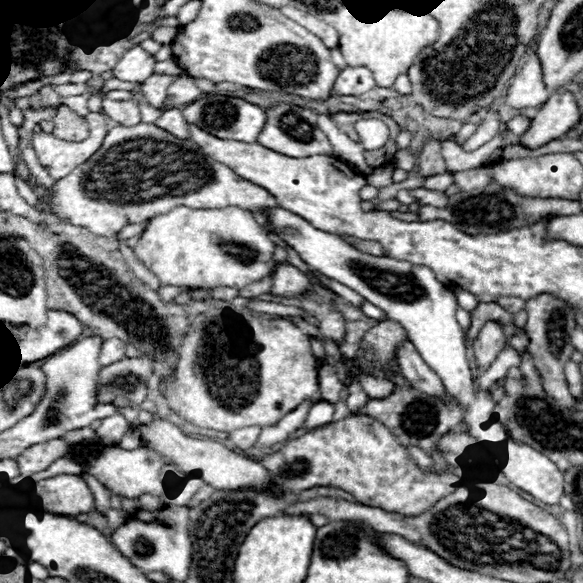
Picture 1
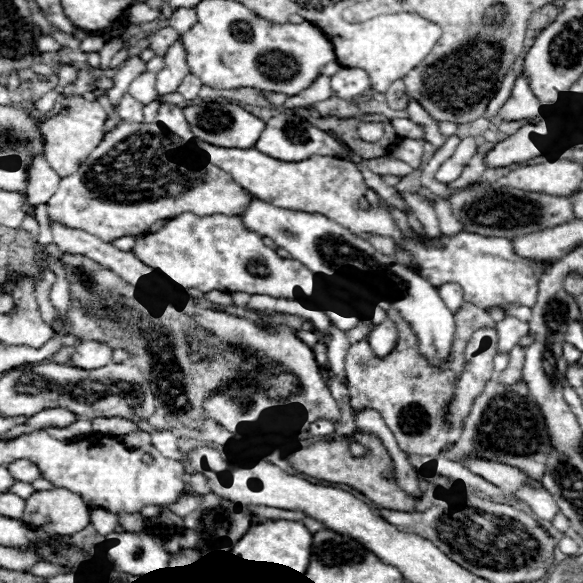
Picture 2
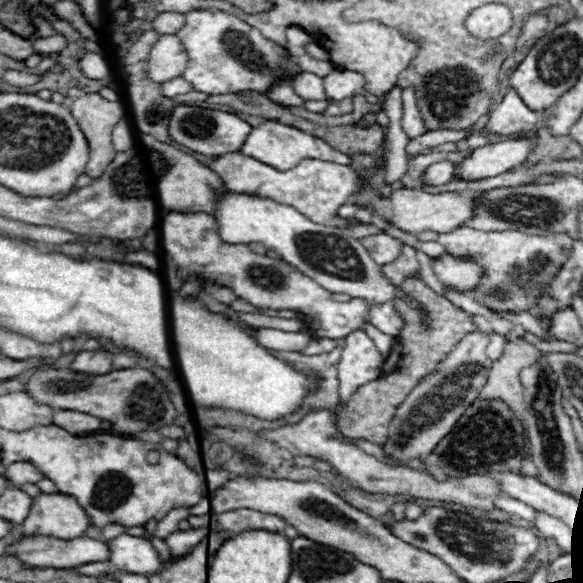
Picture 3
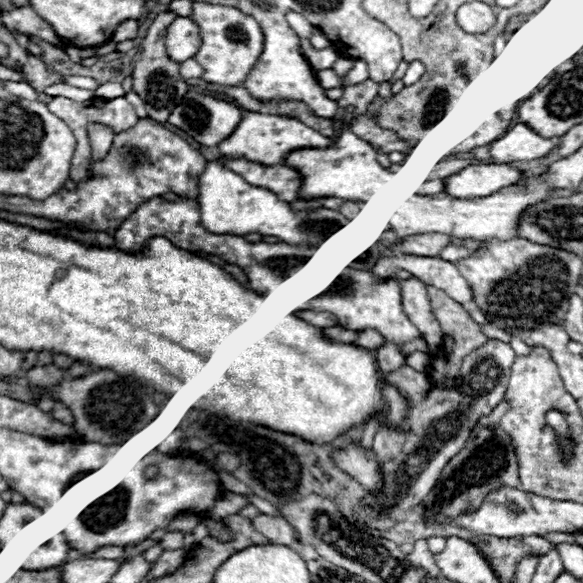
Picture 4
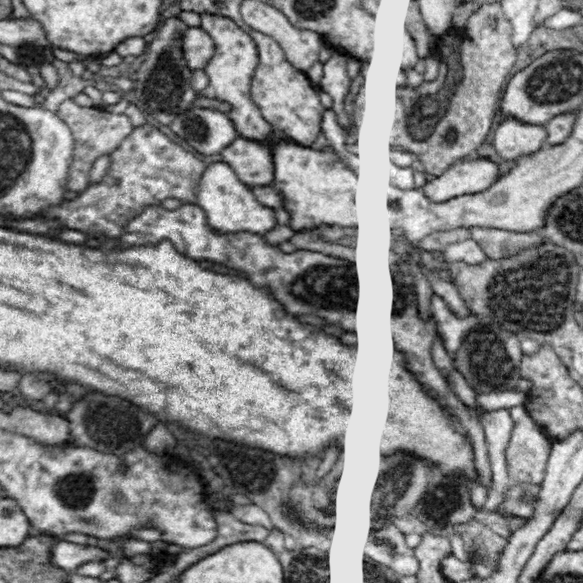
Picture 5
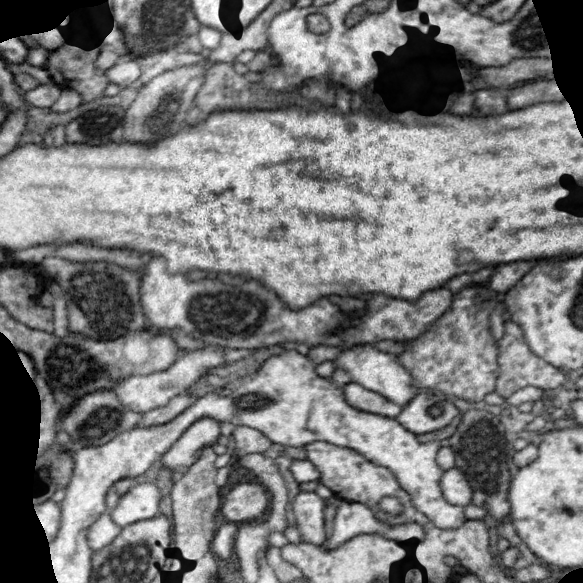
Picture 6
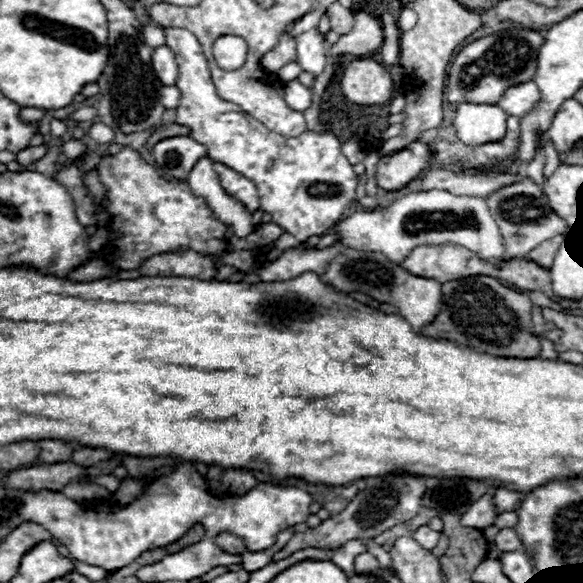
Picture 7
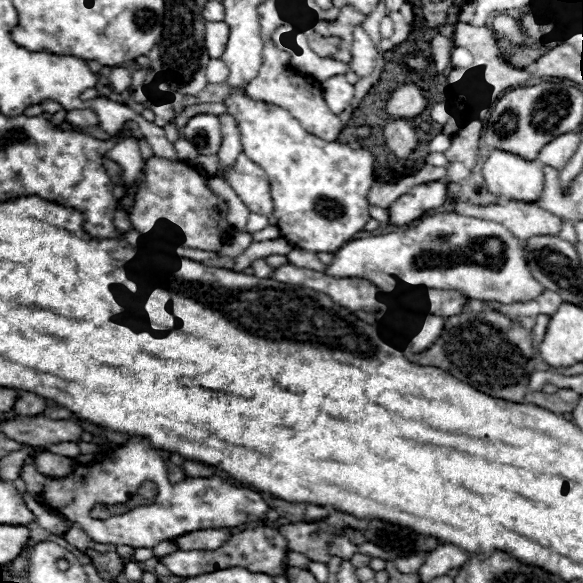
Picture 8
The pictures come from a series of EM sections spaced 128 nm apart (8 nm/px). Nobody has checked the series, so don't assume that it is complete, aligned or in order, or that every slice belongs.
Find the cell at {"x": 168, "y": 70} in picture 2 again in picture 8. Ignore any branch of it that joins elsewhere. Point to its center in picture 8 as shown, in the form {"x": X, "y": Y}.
{"x": 217, "y": 33}

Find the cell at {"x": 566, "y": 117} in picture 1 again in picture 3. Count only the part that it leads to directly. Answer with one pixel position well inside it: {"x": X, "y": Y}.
{"x": 490, "y": 162}

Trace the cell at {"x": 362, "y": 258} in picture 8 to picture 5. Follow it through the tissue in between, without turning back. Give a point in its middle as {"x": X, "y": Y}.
{"x": 468, "y": 251}

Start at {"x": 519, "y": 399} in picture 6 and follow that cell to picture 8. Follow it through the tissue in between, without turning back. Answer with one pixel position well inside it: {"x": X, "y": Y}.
{"x": 80, "y": 118}

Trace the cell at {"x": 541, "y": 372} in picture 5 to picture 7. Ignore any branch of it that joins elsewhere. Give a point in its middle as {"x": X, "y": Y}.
{"x": 575, "y": 339}

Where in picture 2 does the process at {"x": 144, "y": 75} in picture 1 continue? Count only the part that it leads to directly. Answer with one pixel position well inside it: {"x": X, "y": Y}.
{"x": 134, "y": 67}

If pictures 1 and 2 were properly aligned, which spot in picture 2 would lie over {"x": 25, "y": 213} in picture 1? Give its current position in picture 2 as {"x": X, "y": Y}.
{"x": 35, "y": 206}

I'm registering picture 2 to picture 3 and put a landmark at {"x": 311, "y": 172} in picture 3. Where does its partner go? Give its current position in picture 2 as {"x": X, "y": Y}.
{"x": 320, "y": 171}

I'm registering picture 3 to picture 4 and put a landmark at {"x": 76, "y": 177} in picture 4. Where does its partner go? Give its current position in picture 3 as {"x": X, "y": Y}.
{"x": 104, "y": 185}

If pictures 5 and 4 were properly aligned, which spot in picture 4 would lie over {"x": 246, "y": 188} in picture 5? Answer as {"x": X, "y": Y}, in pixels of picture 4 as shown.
{"x": 241, "y": 180}

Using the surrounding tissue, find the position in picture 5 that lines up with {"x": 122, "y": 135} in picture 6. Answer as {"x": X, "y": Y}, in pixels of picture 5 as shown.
{"x": 414, "y": 501}

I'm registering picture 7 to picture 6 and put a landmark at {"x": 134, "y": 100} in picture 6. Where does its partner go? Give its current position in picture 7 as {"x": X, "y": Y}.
{"x": 419, "y": 499}

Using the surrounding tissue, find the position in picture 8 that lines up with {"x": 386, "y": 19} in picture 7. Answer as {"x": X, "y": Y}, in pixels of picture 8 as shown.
{"x": 443, "y": 46}

